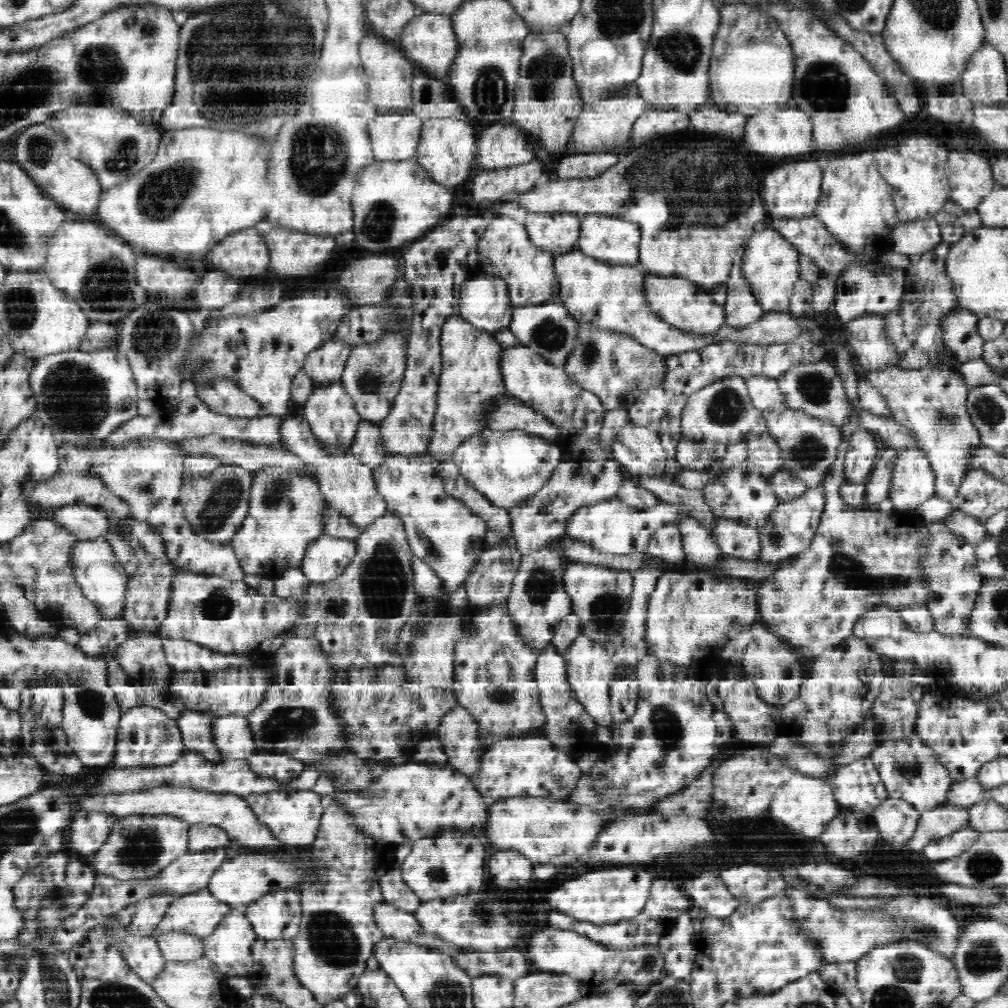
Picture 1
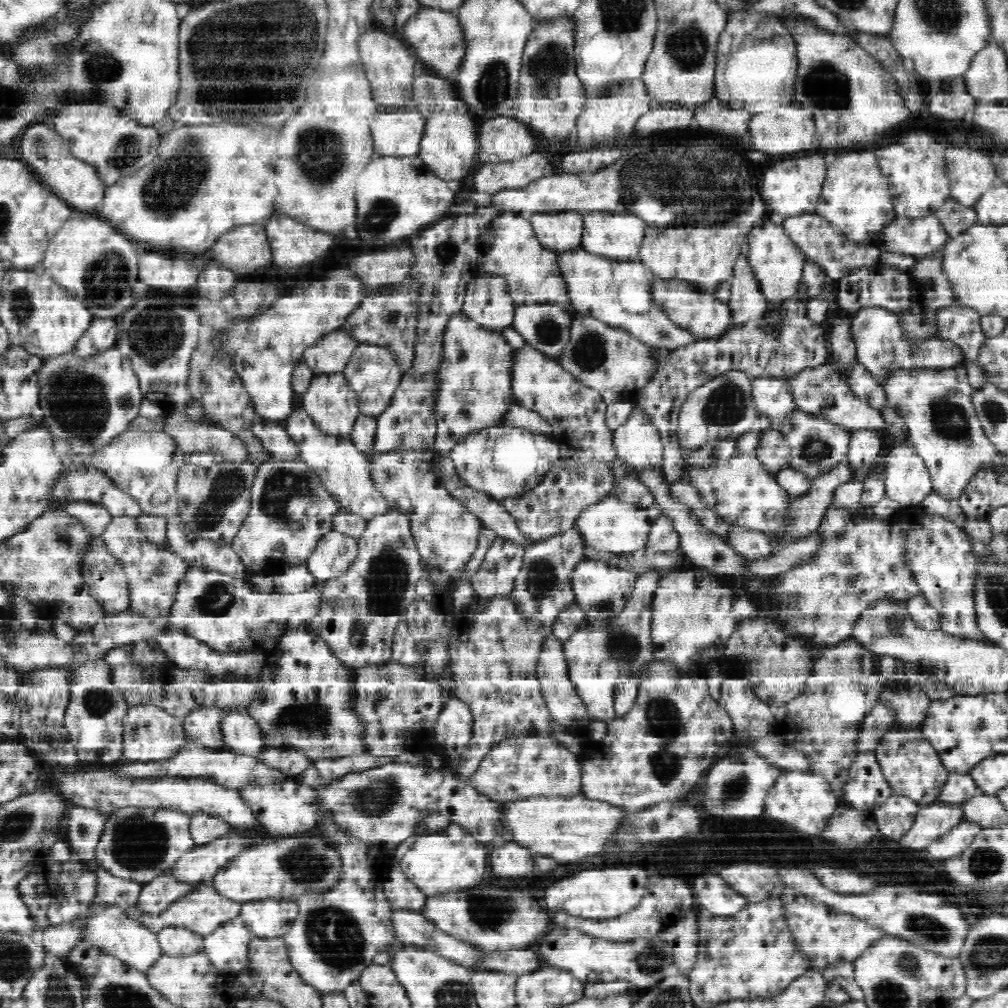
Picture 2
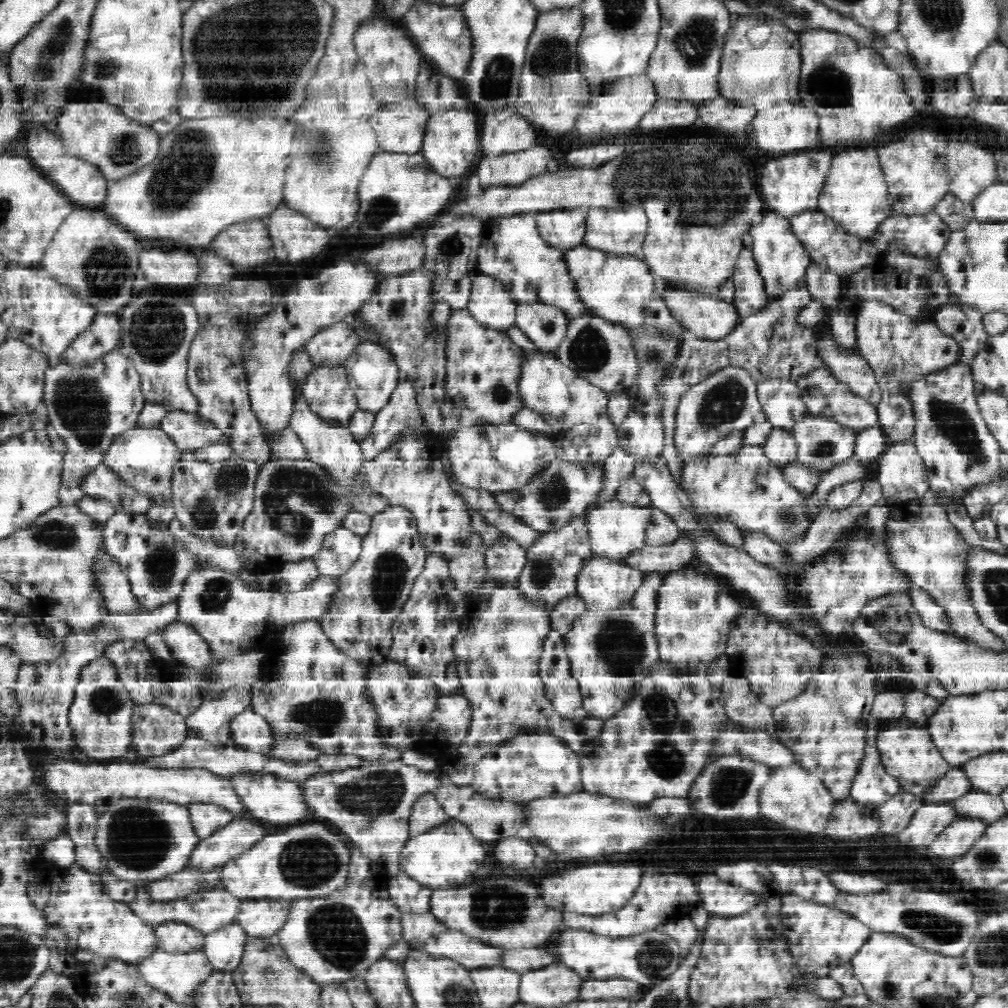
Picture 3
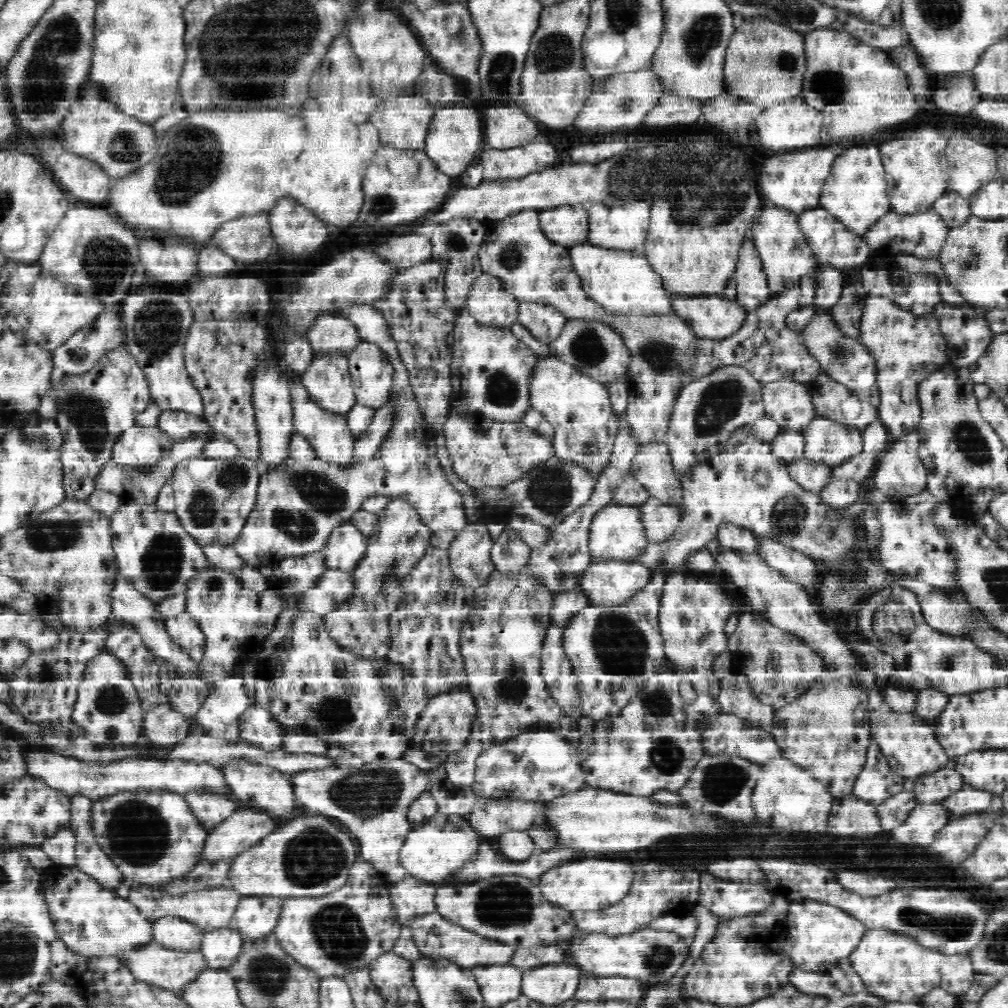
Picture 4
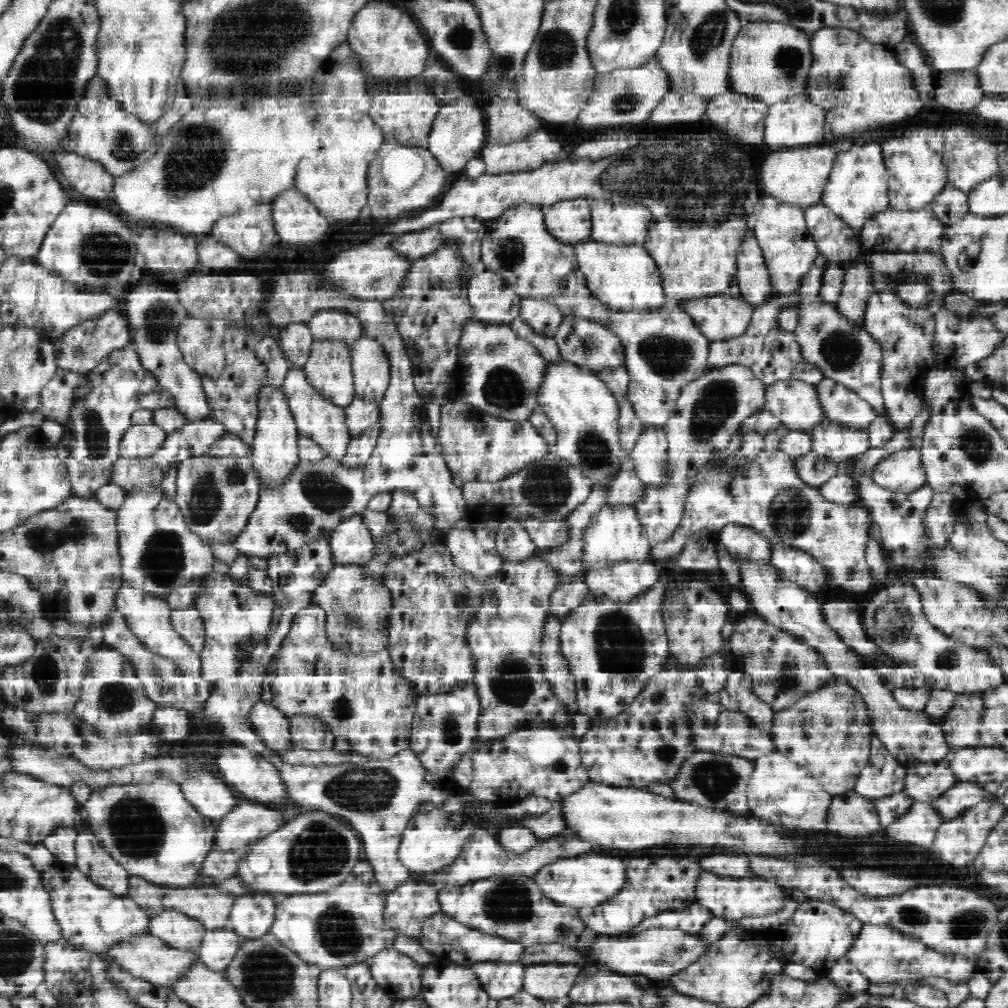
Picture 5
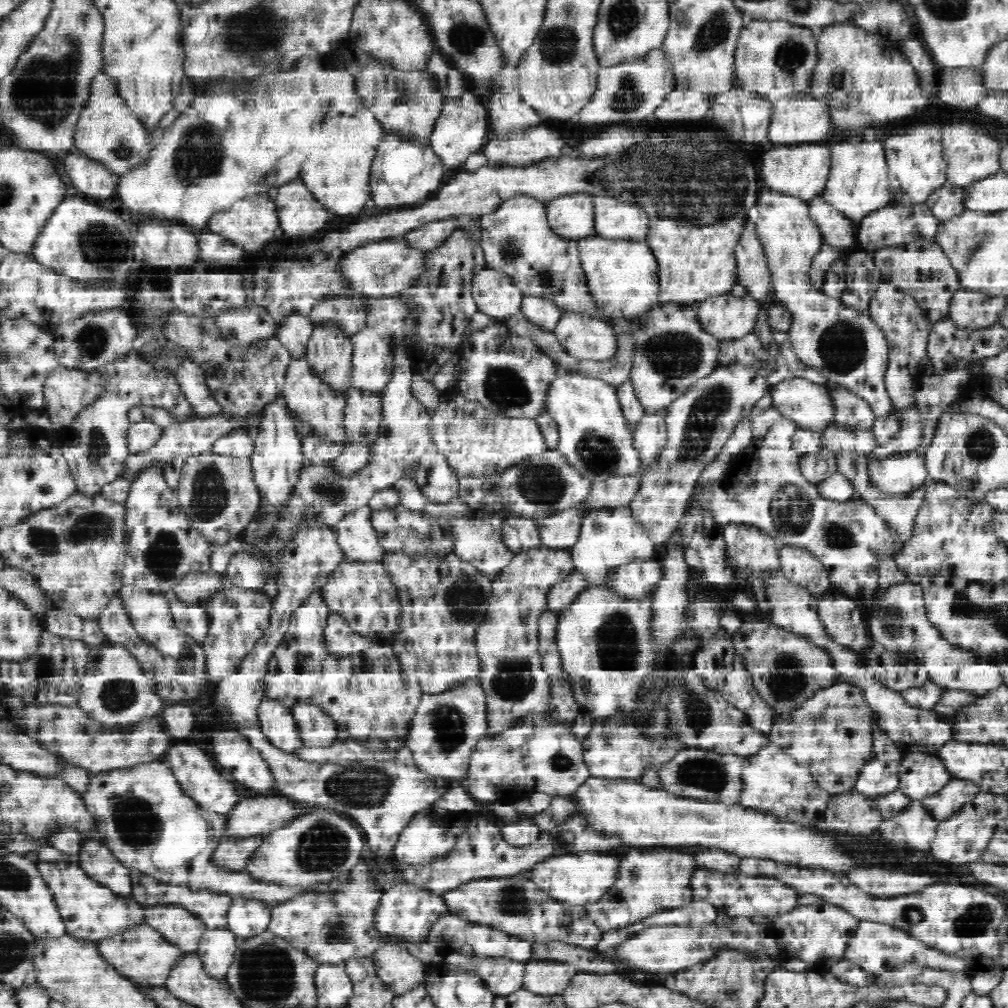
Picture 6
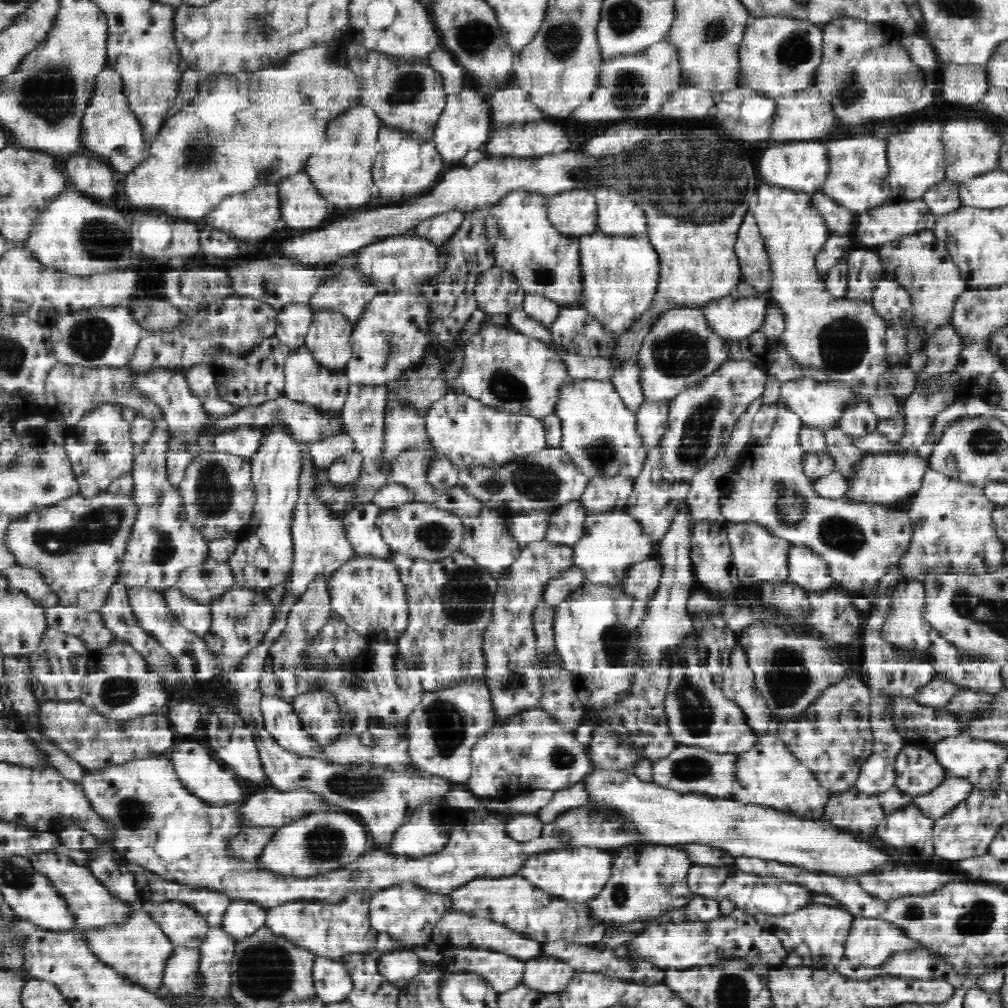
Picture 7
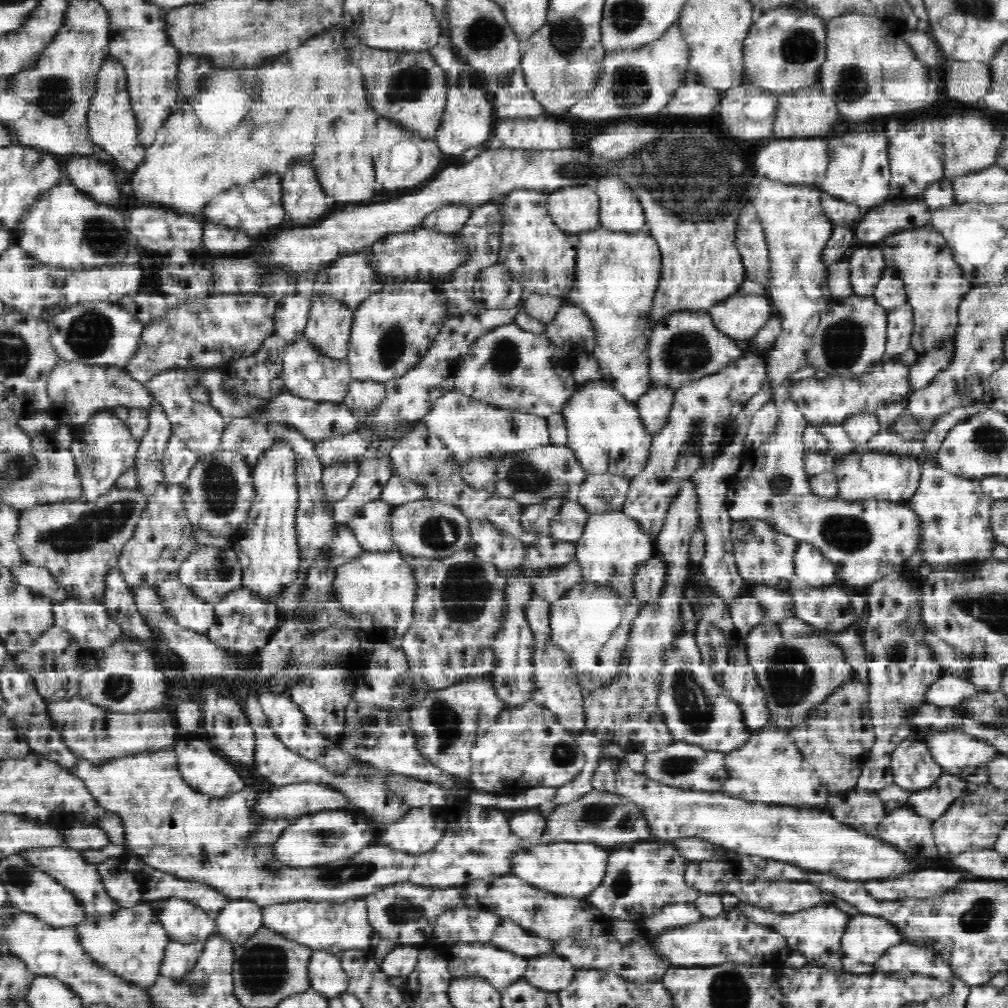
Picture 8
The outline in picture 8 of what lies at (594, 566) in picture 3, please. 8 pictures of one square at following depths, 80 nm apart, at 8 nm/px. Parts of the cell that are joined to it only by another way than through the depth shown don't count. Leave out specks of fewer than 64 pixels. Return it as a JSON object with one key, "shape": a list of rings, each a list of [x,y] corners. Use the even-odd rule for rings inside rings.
{"shape":[[[658,554],[640,566],[635,578],[635,589],[643,604],[658,601],[663,596],[667,572],[667,563]]]}

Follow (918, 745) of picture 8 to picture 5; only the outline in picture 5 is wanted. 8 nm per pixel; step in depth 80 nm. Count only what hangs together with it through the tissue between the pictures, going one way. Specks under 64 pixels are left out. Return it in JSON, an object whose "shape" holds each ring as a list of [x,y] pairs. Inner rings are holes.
{"shape":[[[915,760],[913,766],[910,766],[904,774],[906,776],[904,776],[902,793],[913,801],[928,804],[939,798],[944,790],[948,790],[948,786],[958,781],[944,761],[932,761],[926,766],[926,762]]]}

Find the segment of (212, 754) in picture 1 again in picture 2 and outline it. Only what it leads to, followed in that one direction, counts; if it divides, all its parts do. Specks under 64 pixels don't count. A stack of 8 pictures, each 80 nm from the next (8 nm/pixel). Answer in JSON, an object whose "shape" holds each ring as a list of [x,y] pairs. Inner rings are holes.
{"shape":[[[230,704],[230,706],[199,706],[186,718],[184,726],[188,740],[200,740],[208,747],[224,748],[224,731],[222,723],[231,712],[246,710],[246,704]]]}

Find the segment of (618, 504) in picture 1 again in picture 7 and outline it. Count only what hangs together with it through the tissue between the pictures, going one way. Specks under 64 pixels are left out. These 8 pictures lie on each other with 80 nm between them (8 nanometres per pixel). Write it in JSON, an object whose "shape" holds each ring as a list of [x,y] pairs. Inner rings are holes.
{"shape":[[[625,510],[589,513],[584,535],[573,547],[574,565],[582,569],[585,580],[622,590],[631,566],[657,556],[656,542]]]}

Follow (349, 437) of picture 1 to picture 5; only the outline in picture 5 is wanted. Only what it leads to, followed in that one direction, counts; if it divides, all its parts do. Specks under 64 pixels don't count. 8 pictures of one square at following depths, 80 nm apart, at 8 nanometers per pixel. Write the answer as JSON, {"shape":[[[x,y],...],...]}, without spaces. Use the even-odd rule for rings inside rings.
{"shape":[[[313,338],[304,365],[316,389],[344,408],[355,396],[351,358],[352,347],[345,340]]]}

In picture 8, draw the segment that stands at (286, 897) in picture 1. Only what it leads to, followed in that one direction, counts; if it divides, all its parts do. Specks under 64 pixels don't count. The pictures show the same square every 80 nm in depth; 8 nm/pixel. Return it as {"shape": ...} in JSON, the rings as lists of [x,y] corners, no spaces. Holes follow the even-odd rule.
{"shape":[[[230,900],[215,918],[214,934],[233,946],[244,944],[264,927],[261,910],[252,900]]]}

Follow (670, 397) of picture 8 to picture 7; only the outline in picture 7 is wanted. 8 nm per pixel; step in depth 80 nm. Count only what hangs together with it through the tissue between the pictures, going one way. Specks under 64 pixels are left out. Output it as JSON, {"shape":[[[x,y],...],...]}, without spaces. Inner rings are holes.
{"shape":[[[670,399],[644,400],[638,406],[637,421],[645,446],[652,448],[668,428]]]}

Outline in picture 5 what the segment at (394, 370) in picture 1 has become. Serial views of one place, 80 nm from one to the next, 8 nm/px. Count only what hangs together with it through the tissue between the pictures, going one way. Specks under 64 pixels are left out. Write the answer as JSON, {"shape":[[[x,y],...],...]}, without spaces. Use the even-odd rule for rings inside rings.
{"shape":[[[364,332],[351,345],[355,394],[380,403],[389,384],[391,364],[383,344]]]}

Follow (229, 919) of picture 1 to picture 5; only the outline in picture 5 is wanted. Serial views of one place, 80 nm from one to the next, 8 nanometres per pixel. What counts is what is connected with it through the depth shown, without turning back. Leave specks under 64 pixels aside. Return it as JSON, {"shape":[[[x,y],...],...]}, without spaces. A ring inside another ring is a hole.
{"shape":[[[231,928],[207,930],[204,934],[197,957],[212,972],[222,974],[239,952],[242,939]]]}

